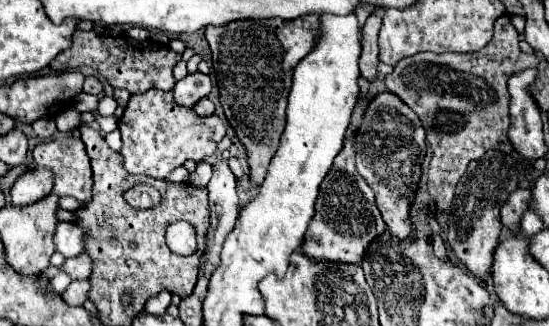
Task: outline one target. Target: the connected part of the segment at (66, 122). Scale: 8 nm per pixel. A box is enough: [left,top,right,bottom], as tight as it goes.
[56,109,82,133]

